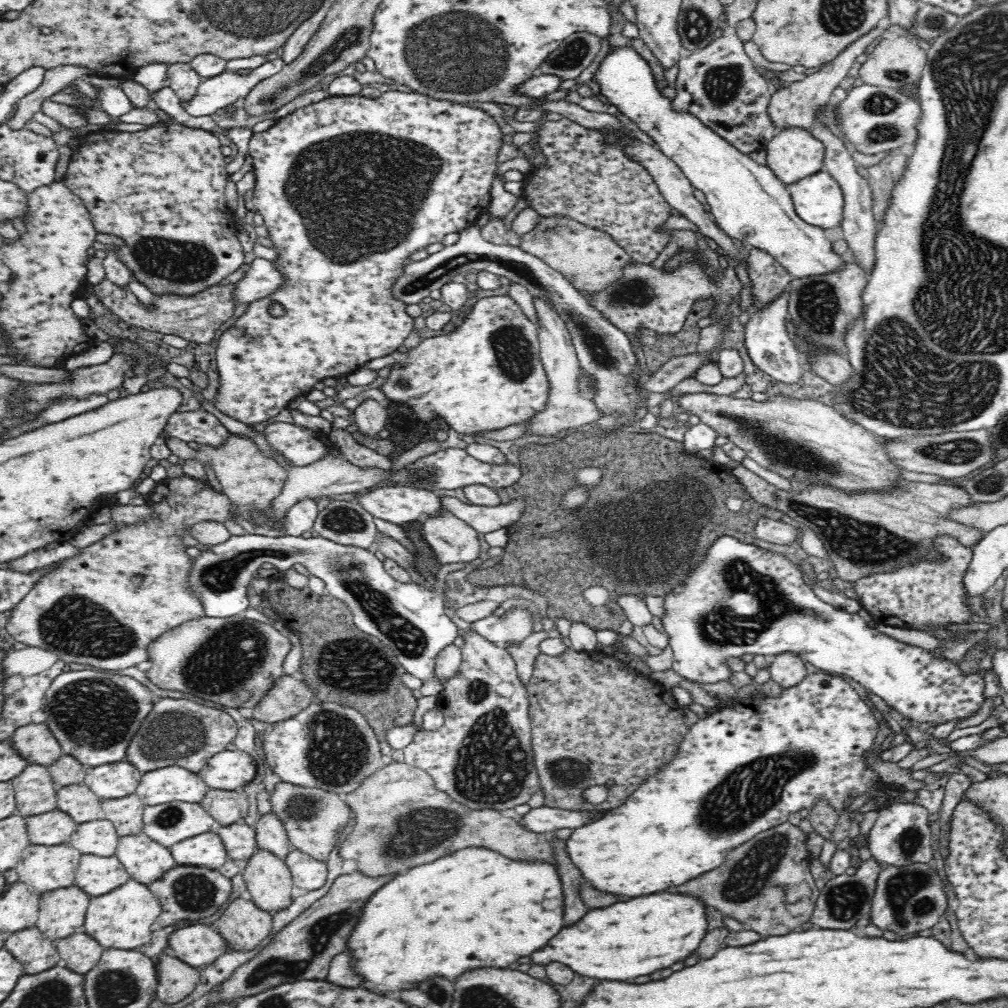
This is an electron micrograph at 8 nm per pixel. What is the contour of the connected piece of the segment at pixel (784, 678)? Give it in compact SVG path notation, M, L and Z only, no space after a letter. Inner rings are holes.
M795 652L774 654L769 671L771 679L783 688L790 688L790 686L799 684L807 676L804 660Z

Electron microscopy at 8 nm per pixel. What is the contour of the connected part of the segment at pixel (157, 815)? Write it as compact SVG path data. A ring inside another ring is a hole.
M170 801L156 806L145 805L143 815L143 831L166 848L217 827L208 811L196 802Z

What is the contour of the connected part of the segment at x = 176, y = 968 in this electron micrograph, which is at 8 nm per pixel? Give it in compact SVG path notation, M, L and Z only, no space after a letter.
M162 956L157 965L157 998L162 1002L174 1004L192 994L200 982L200 969L194 968L179 958Z

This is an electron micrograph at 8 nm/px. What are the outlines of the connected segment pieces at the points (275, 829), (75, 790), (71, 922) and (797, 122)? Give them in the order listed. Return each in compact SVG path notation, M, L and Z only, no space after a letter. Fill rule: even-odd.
M272 812L260 816L255 829L255 839L257 849L266 850L281 859L292 850L283 822Z
M83 783L57 787L57 808L69 814L77 824L102 818L101 801Z
M75 885L42 893L36 927L55 941L81 932L90 902L91 897Z
M883 22L874 26L872 30L868 30L866 34L862 34L862 37L851 42L842 50L841 54L835 60L832 60L829 64L824 64L818 72L814 72L814 74L810 74L807 77L804 76L802 80L792 82L790 86L782 87L779 91L776 91L771 96L767 110L772 122L779 129L788 128L788 126L799 126L800 128L810 129L816 121L818 108L834 100L832 90L846 78L856 58L865 54L864 50L866 50L874 40L880 37L882 38L885 35L887 35L886 22Z

